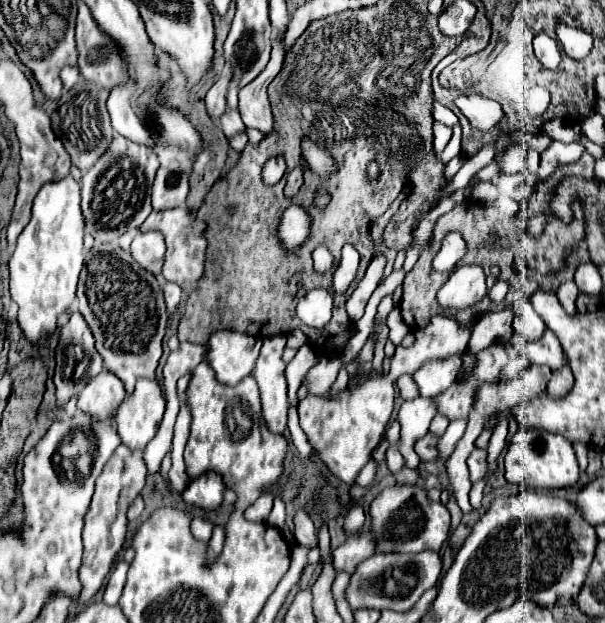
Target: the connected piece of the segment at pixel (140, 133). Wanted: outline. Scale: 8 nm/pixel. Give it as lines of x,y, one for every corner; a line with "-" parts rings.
120,85
110,91
108,113
112,119
112,127
120,135
124,135
136,143
146,143
148,147
156,149
156,145
152,141
152,133
146,127
146,123
142,119
138,119
136,111
130,105
130,97
132,97
132,87
128,87
128,85

